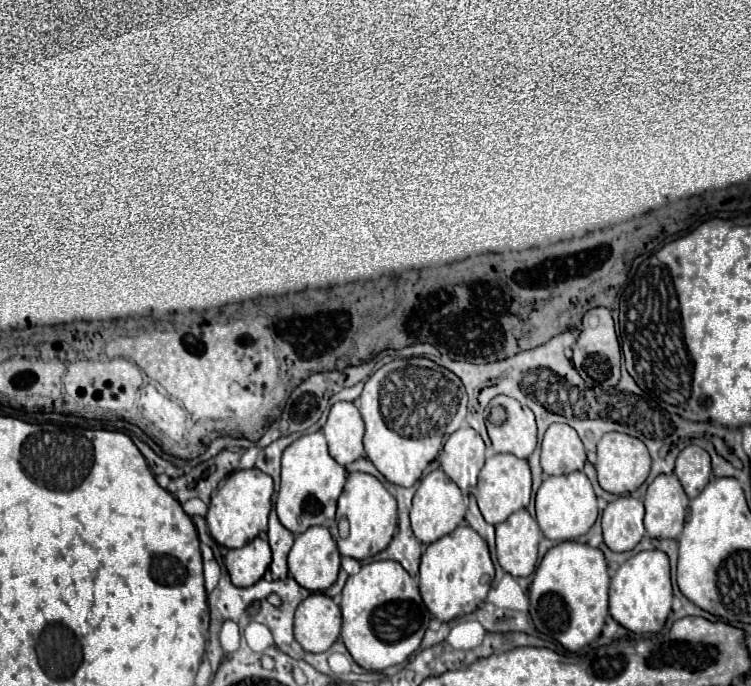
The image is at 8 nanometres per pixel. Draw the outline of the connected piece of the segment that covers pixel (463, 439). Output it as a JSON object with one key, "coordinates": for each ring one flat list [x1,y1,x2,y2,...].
{"coordinates":[[471,427,457,429,445,443,439,457,441,469,457,483,463,495,469,495,477,484,477,477,485,463,485,443]]}

